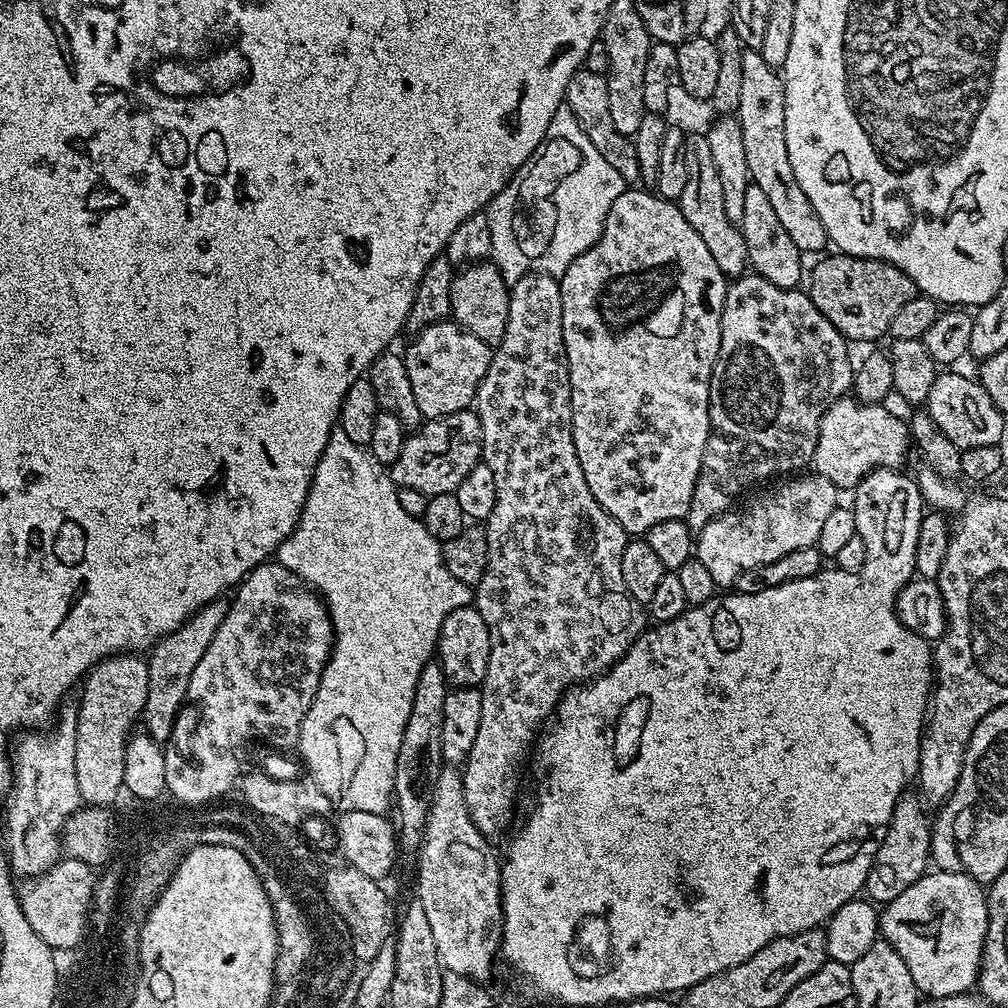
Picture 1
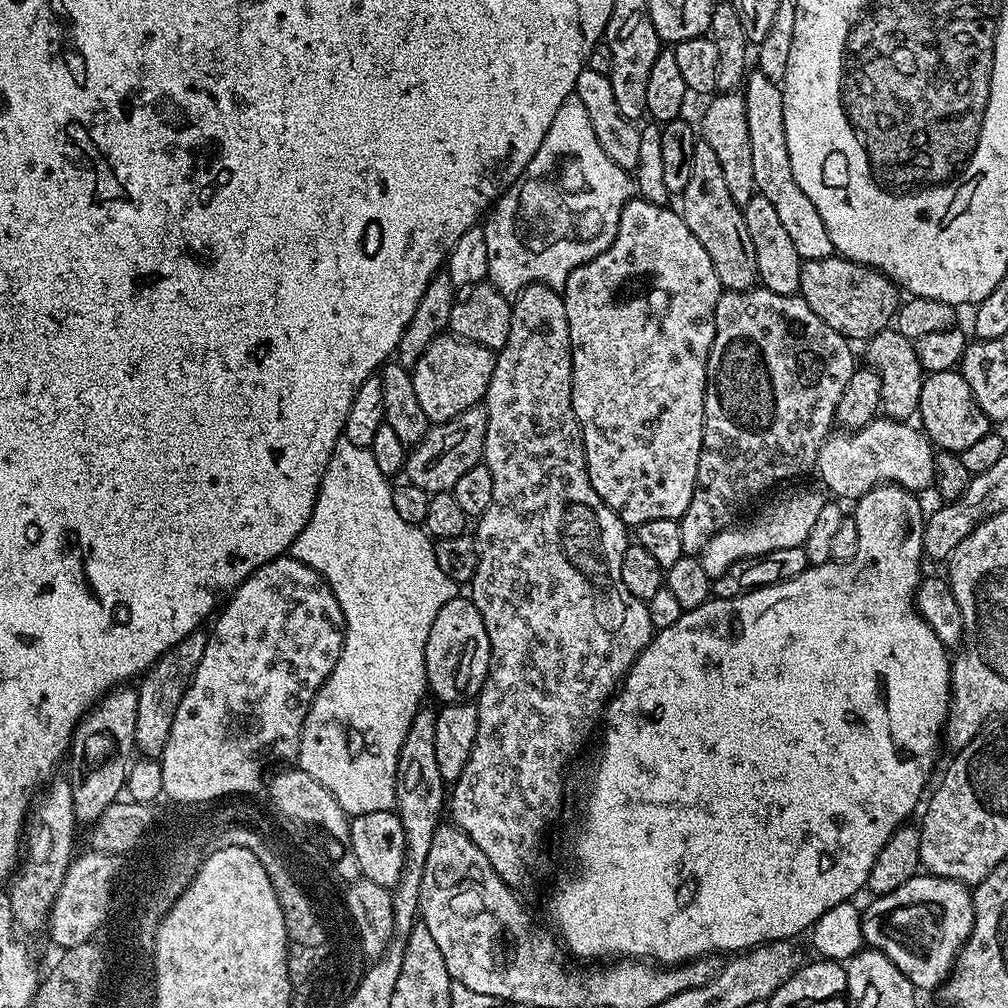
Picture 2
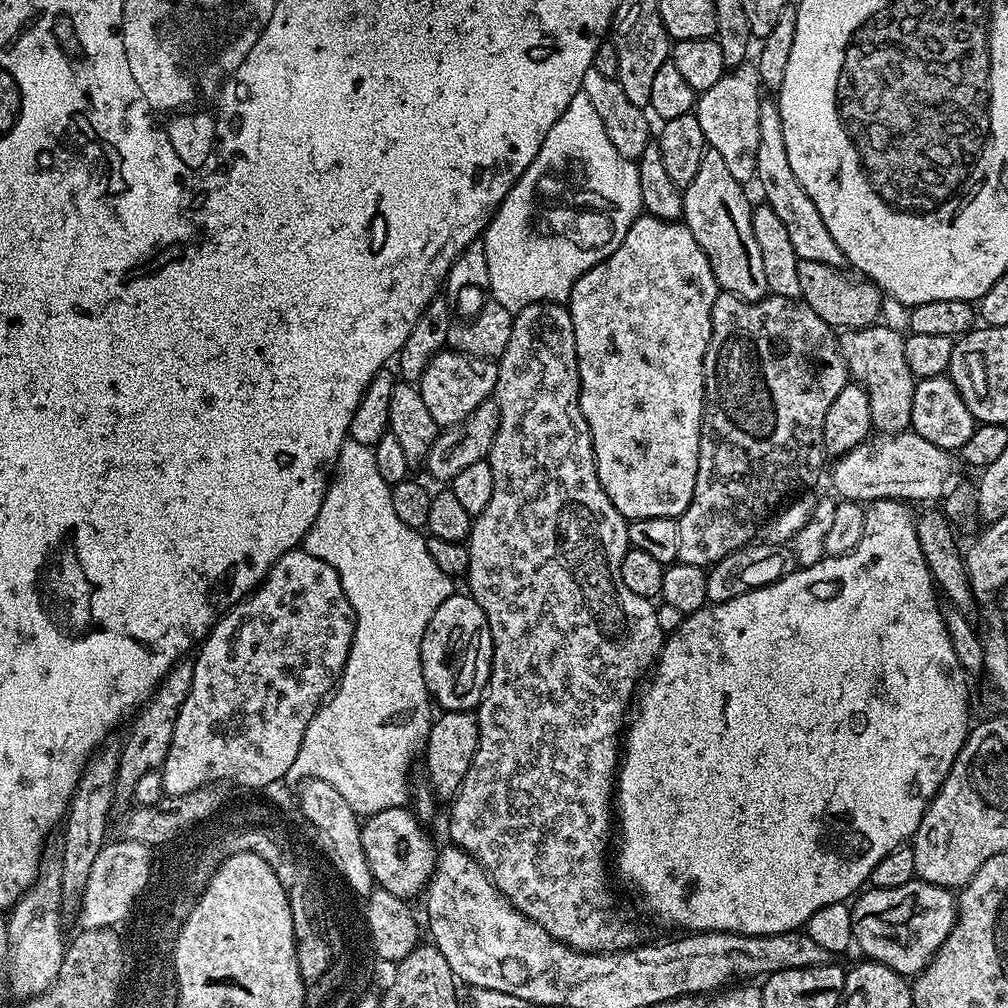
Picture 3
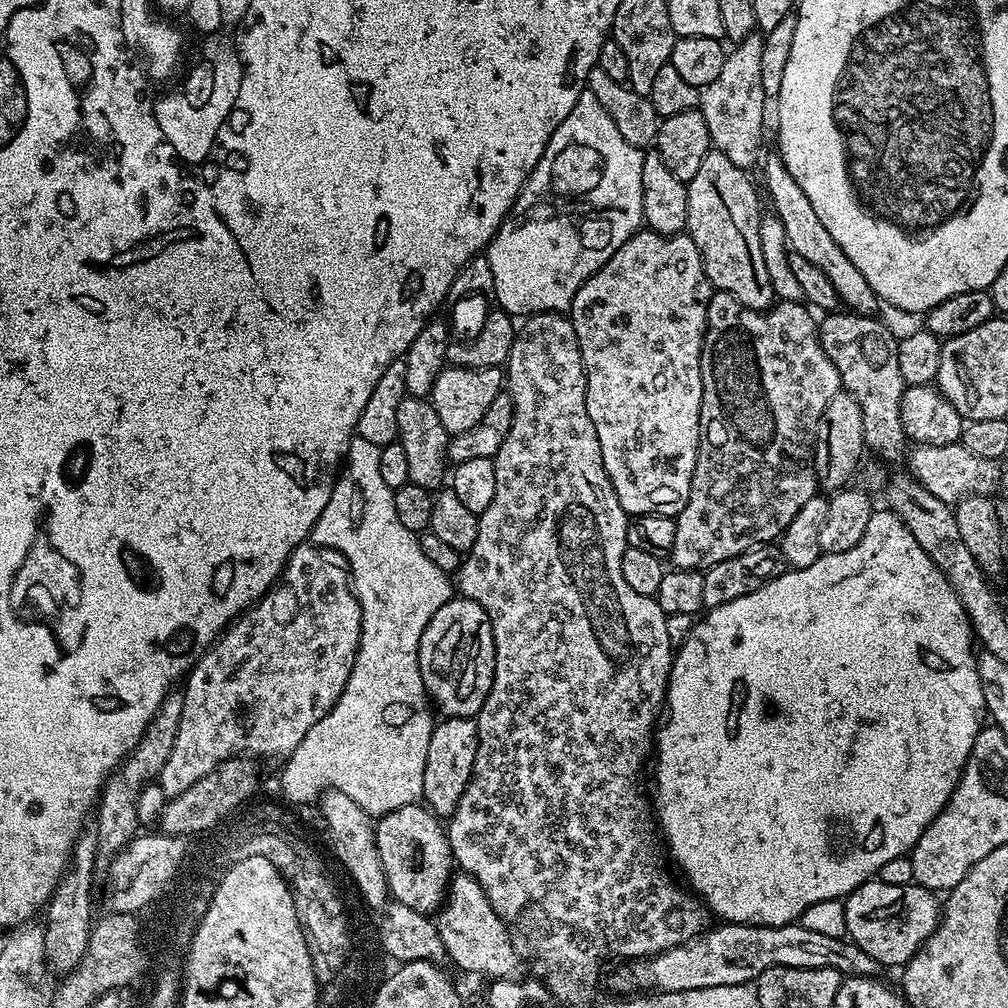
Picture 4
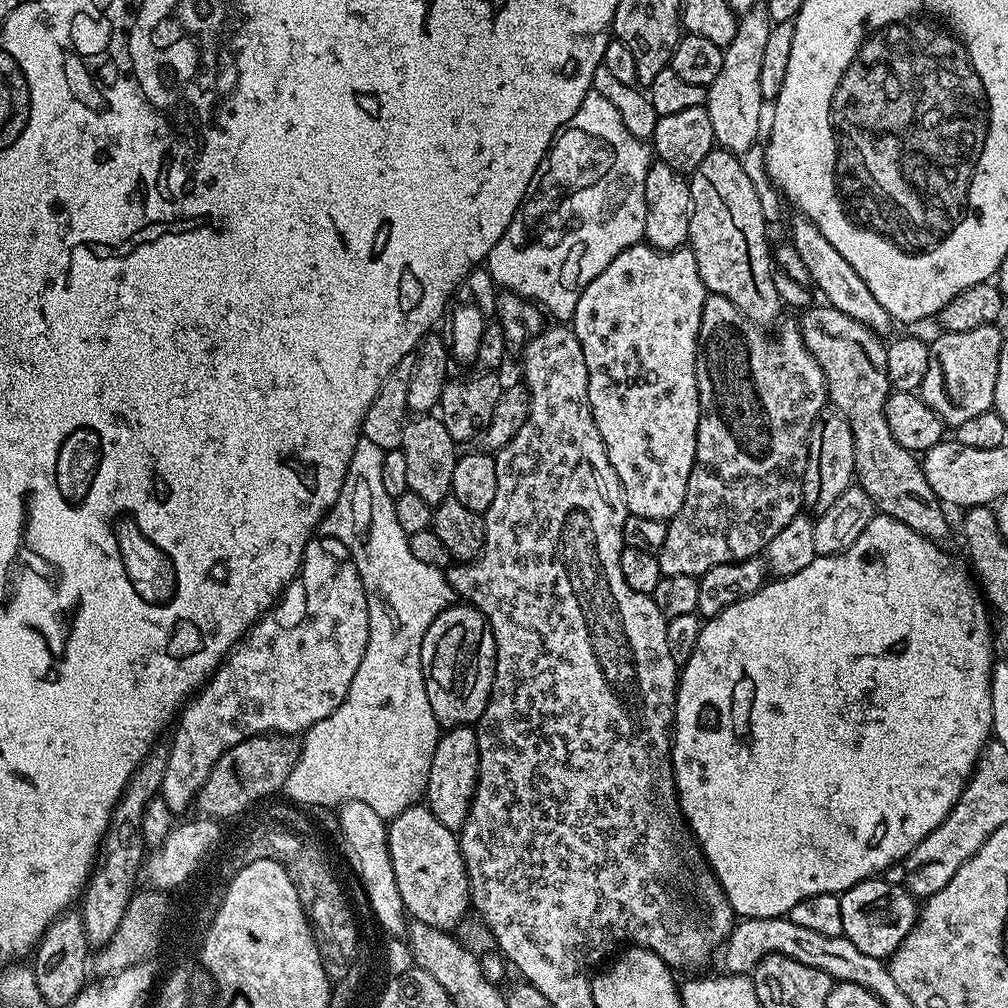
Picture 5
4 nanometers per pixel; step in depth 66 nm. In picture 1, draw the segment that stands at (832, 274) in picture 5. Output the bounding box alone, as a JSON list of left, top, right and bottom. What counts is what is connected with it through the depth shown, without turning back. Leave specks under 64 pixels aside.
[738,50,830,253]

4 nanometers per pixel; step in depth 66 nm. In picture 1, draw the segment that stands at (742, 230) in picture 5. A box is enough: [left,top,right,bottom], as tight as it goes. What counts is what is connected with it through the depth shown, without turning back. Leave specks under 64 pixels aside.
[678,135,749,278]

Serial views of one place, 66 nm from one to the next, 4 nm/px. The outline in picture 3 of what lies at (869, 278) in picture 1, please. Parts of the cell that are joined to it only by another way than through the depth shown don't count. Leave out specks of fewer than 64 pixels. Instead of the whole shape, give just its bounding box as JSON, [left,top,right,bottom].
[798,260,882,330]

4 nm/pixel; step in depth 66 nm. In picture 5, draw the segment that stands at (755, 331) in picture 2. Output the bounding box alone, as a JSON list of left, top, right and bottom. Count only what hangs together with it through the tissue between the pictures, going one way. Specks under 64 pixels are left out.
[659,294,829,577]

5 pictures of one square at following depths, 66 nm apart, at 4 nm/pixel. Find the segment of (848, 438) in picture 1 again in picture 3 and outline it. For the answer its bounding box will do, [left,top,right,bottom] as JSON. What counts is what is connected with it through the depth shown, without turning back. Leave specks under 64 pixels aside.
[831,430,953,502]

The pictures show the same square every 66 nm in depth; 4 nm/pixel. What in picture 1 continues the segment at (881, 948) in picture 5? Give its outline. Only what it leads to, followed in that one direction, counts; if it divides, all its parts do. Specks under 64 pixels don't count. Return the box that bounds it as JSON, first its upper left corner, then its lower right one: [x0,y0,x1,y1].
[879,871,987,998]

